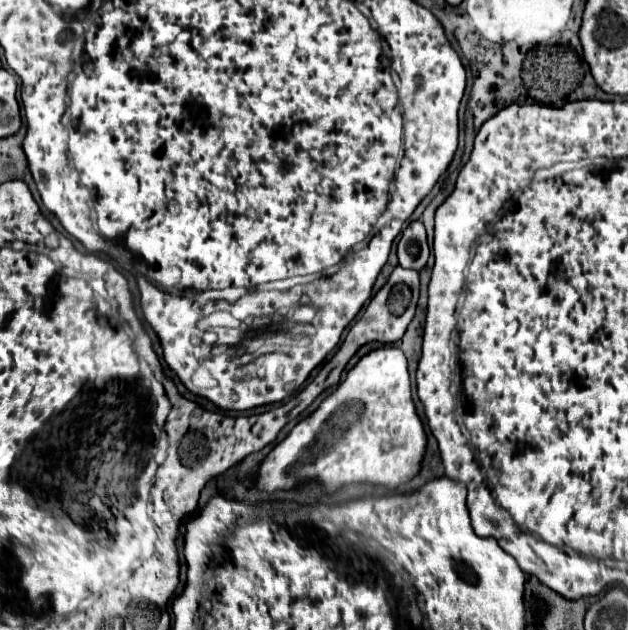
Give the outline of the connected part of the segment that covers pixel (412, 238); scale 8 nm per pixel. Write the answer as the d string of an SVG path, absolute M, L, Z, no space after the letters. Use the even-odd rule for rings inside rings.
M411 221L407 229L401 233L399 245L397 245L397 255L399 255L399 265L407 269L421 269L425 267L429 259L429 245L427 245L427 235L425 235L425 225L423 221Z

